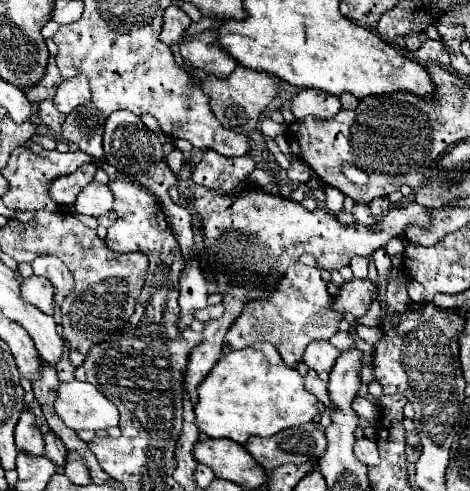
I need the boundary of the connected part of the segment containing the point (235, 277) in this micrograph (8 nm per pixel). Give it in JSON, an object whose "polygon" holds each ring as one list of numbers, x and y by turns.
{"polygon":[[252,182,248,184,250,186,236,196,218,194,204,186,194,186,194,208,202,218,206,268,216,278,216,286,222,294,222,306,226,308,226,312,222,318,212,320,204,326,204,342,194,346,190,352,186,368,186,390,190,392,192,402,196,402,196,386,222,356,224,334,240,316,246,302,272,294,276,290,276,284,284,278,286,270,294,262,298,262,302,254,312,254,318,262,318,268,332,272,348,266,354,256,372,256,372,252,386,246,390,238,402,236,406,226,428,224,428,210,416,202,408,202,400,208,392,208,382,218,382,222,374,226,344,226,328,210,318,208,310,212,300,202,286,200,278,194,268,194]]}

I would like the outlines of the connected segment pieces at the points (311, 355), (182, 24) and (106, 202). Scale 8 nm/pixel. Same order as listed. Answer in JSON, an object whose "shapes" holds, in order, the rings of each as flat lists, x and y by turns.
{"shapes":[[[316,340,316,342,308,344,308,348,304,352,304,362,308,368,316,370,324,382,328,382,328,374,338,356,340,356,340,350,336,350,330,342]],[[168,6,164,12,164,24,162,24,162,32,160,32,160,40,164,44,176,44,182,36,182,32,192,24,190,16,186,12,182,12,176,6]],[[90,182,76,198,74,202,74,208,80,212,80,214,88,214,88,216,102,216,106,214,110,208,112,208,112,192,106,184,100,184,100,182]]]}

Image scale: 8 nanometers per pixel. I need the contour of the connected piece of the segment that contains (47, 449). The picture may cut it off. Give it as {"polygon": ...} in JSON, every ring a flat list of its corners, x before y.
{"polygon":[[48,432,48,434,44,434,44,444,46,444,44,446,44,456,50,458,56,466,62,466,68,450,62,446,60,438,56,438,52,432]]}

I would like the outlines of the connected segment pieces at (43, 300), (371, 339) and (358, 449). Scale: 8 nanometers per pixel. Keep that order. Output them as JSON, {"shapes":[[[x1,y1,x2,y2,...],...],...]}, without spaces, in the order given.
{"shapes":[[[30,276,20,284,20,296,38,310,42,310,44,314,52,314,52,306,54,306,52,294,54,292,50,280,42,276]],[[359,325,356,328,358,336,365,342,374,345,382,337,382,328,380,326,371,328,364,325]],[[358,438,354,444,354,454,366,466,374,466,380,462,378,448,376,448,376,442,372,438]]]}

